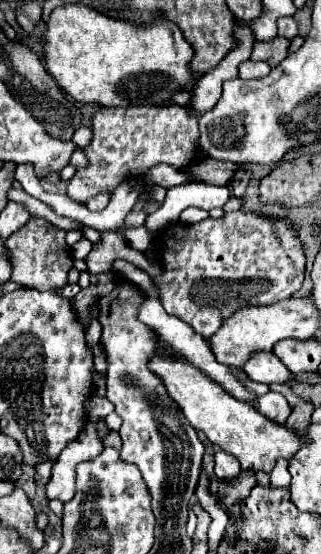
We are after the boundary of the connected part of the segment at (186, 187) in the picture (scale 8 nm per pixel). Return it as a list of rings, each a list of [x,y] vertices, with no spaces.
[[[205,182],[179,184],[167,190],[163,206],[147,218],[145,226],[155,236],[161,228],[165,228],[165,224],[179,220],[179,214],[187,206],[199,206],[203,210],[213,210],[213,208],[221,208],[229,198],[231,198],[231,192],[227,186],[213,186]]]

